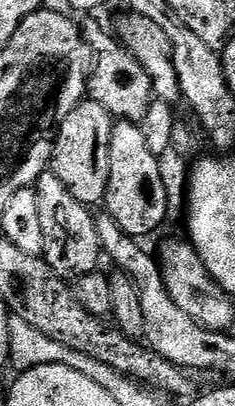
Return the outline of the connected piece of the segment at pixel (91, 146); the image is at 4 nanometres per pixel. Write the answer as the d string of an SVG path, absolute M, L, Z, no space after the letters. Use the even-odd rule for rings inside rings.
M86 98L63 118L61 129L57 131L57 141L53 143L51 170L75 199L83 205L100 205L105 199L109 167L111 166L111 134L115 118L103 105L92 98Z

